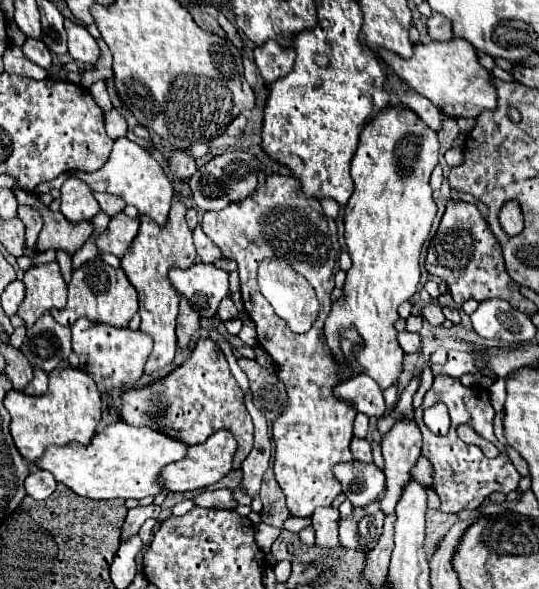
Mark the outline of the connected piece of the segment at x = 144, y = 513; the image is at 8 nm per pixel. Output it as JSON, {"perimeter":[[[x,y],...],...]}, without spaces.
{"perimeter":[[[137,505],[135,509],[129,509],[127,513],[127,519],[125,519],[125,525],[123,525],[123,533],[121,533],[121,539],[127,539],[129,535],[137,533],[139,527],[149,519],[149,517],[155,517],[159,519],[159,513],[161,513],[161,507],[157,505]]]}

